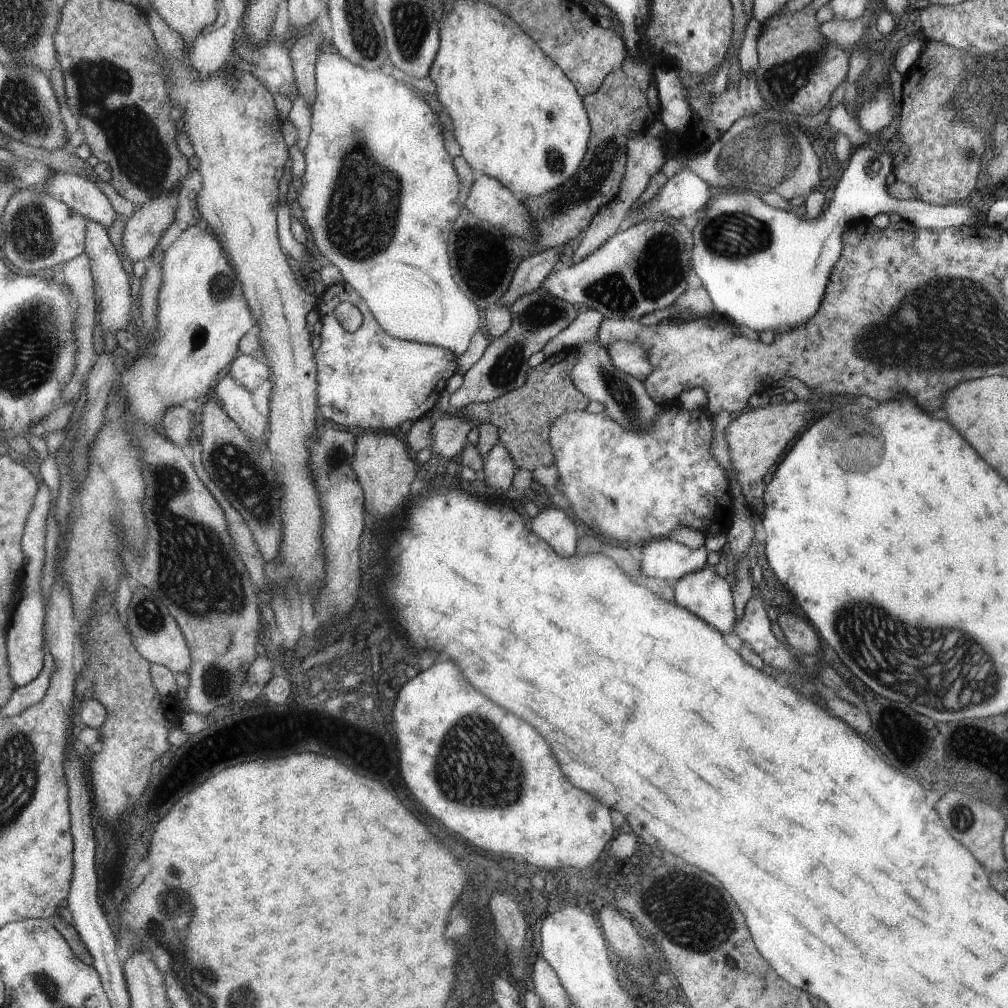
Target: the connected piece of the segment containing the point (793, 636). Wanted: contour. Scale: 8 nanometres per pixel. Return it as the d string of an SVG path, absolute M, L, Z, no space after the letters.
M784 612L778 617L778 624L790 646L798 648L799 654L814 654L820 648L821 638L816 629L806 620L792 612Z

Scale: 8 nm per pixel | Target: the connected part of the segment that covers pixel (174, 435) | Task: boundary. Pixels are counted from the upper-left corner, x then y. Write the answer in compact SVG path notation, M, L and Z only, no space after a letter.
M182 406L168 408L160 426L159 432L182 448L190 444L192 430L199 427L194 414Z

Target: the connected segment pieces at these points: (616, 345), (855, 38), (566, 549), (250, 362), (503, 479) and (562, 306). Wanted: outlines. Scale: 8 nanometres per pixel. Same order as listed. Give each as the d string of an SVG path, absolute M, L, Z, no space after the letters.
M616 340L607 348L612 364L638 381L644 382L652 372L649 352L646 352L640 344Z
M833 18L820 26L822 38L828 40L828 44L832 42L840 48L861 43L864 30L866 30L866 26L860 19L838 20L838 18Z
M556 505L542 510L536 518L532 520L532 530L544 540L552 550L564 552L564 556L572 556L577 553L578 536L576 534L576 524Z
M242 354L232 362L229 376L234 378L234 381L238 382L240 386L244 386L254 393L269 378L269 368L266 364L259 362L257 357Z
M497 443L484 460L486 486L506 492L513 483L515 465L508 450Z
M542 286L520 296L509 310L512 314L510 329L500 338L492 339L482 358L463 373L462 386L458 391L450 394L451 408L464 408L466 404L472 404L472 402L488 403L506 392L521 388L530 370L528 365L530 357L543 350L551 339L570 326L578 311L570 302L542 290Z

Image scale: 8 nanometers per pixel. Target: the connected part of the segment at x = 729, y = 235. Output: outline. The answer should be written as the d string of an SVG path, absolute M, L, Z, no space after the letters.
M858 148L856 152L852 152L850 164L848 164L848 168L844 170L844 174L842 174L842 178L840 178L840 182L838 182L838 185L836 186L834 197L828 204L828 208L826 208L818 218L814 218L814 220L810 220L810 218L806 218L806 216L798 217L796 214L786 209L772 208L772 206L768 206L761 198L758 198L758 196L755 196L754 194L750 194L750 192L736 192L736 194L718 192L716 196L712 196L712 204L708 204L708 208L704 208L704 212L701 213L700 223L696 224L696 228L694 228L694 232L692 232L692 238L694 244L696 244L696 249L692 252L692 254L694 254L694 256L692 256L692 264L696 270L696 275L702 281L702 288L708 292L708 296L710 296L710 300L712 304L714 304L715 316L722 317L724 320L726 320L726 318L728 318L728 320L734 320L736 324L746 324L748 328L752 328L752 330L756 330L756 332L776 330L776 328L786 326L786 324L788 324L788 326L800 326L800 324L804 324L810 316L814 316L814 312L816 312L816 310L820 308L820 304L822 304L822 296L824 296L824 288L826 288L826 284L828 284L830 272L835 270L836 264L839 263L840 256L843 255L844 232L848 232L848 228L860 224L862 220L872 220L880 213L886 213L888 215L891 212L896 213L902 218L905 225L911 225L915 228L922 229L959 228L960 226L979 226L981 224L986 224L980 223L980 220L976 218L976 214L980 212L970 208L966 202L948 205L932 205L919 201L916 198L911 200L899 200L892 197L887 192L886 179L896 168L893 165L894 157L891 150L888 150L888 148L882 148L882 150L882 152L872 152L872 150L868 150L868 148Z

